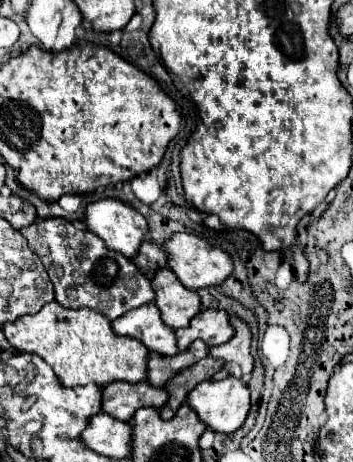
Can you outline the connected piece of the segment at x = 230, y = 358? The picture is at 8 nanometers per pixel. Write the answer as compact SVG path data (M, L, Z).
M231 317L231 327L235 329L235 335L223 343L209 349L209 355L213 359L221 359L223 367L213 375L213 379L225 379L225 377L237 377L245 383L251 377L253 369L253 357L251 357L251 333L249 327L239 319Z

